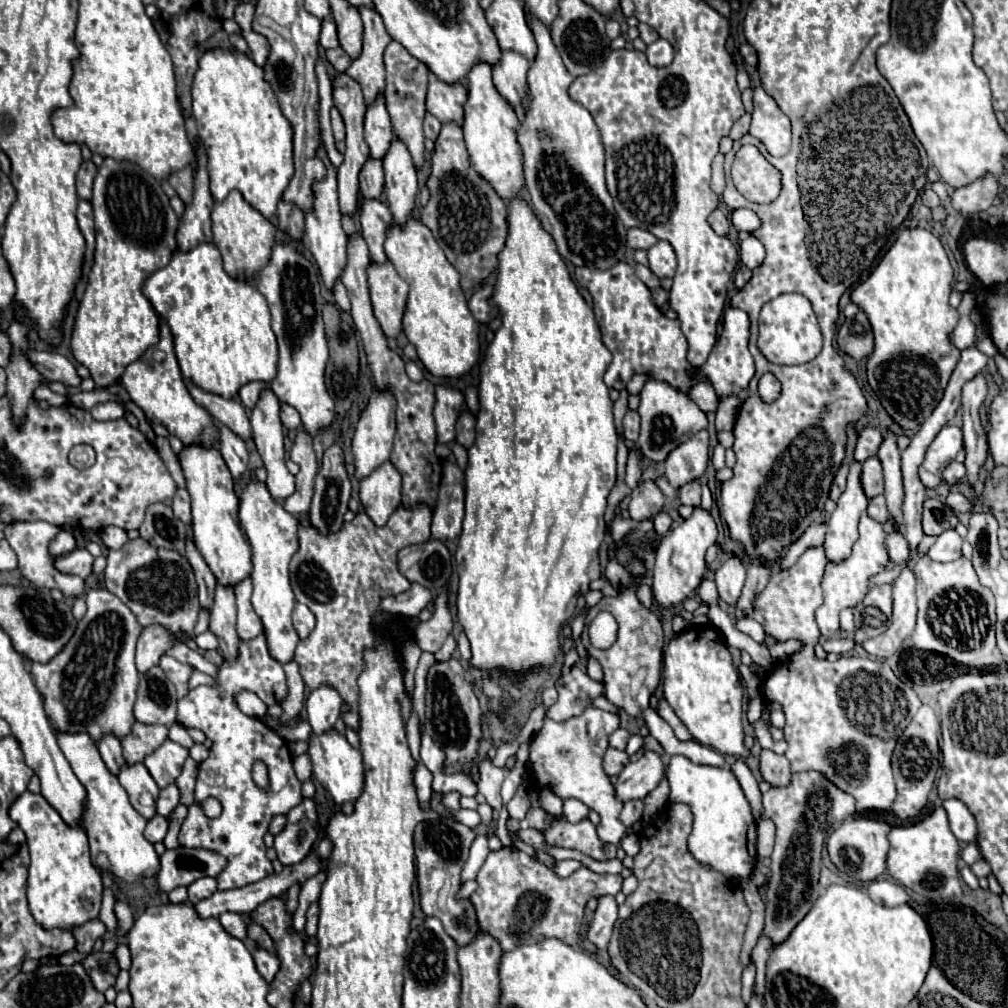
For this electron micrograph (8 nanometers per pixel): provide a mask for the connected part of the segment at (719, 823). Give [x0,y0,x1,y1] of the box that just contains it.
[667,756,757,882]

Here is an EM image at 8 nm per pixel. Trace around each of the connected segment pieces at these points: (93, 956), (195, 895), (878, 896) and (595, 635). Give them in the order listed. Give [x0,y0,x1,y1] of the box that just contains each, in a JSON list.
[[83,952,119,992],[189,878,217,904],[867,880,911,906],[589,612,617,648]]

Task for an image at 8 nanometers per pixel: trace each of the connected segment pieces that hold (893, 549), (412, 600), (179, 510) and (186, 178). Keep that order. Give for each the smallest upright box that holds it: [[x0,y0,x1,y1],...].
[[887,520,909,564],[381,584,431,616],[173,488,191,524],[167,166,193,206]]

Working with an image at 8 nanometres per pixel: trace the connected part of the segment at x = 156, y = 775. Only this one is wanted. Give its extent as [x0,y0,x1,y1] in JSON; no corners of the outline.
[143,740,189,788]

